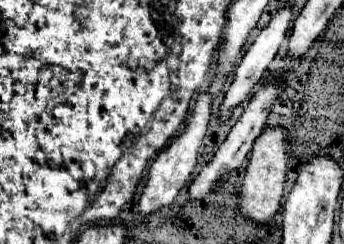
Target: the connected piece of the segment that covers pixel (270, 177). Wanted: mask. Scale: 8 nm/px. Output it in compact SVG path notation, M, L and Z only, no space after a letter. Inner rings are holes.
M266 127L254 143L252 157L248 161L248 169L244 175L242 191L240 191L240 207L242 213L256 221L264 223L274 217L280 207L280 199L284 193L284 181L288 173L288 137L284 127Z

